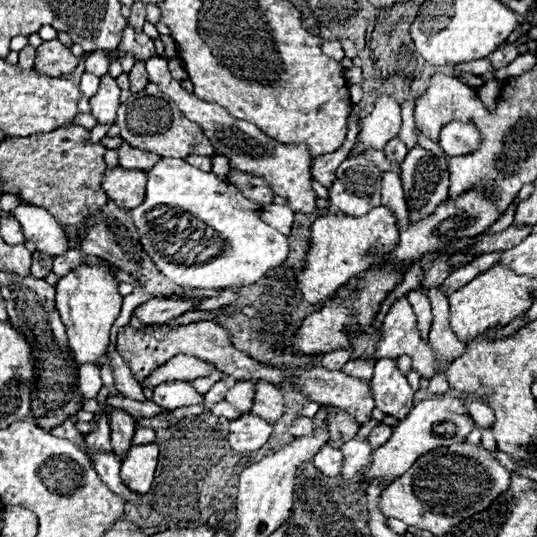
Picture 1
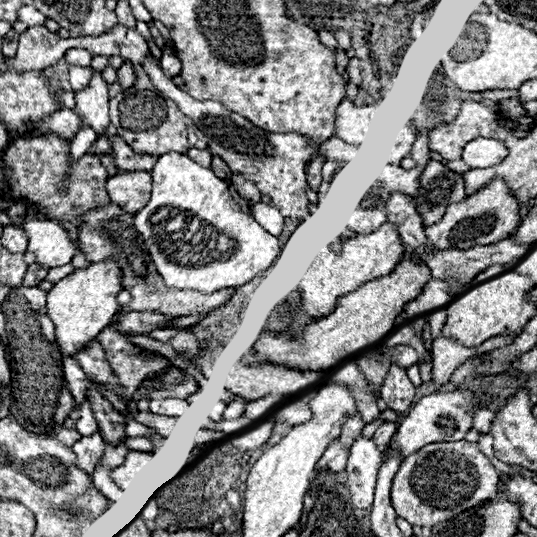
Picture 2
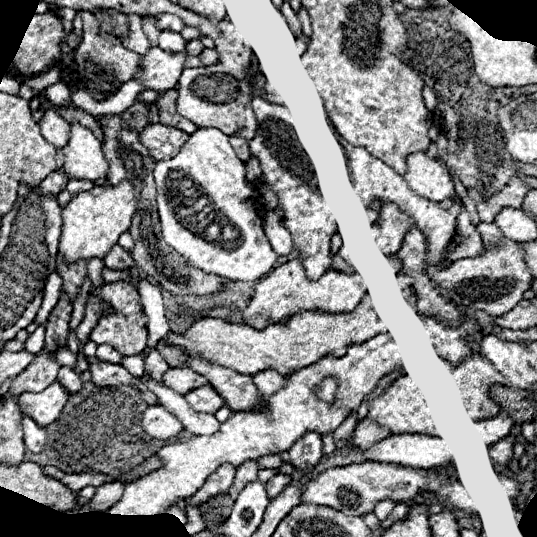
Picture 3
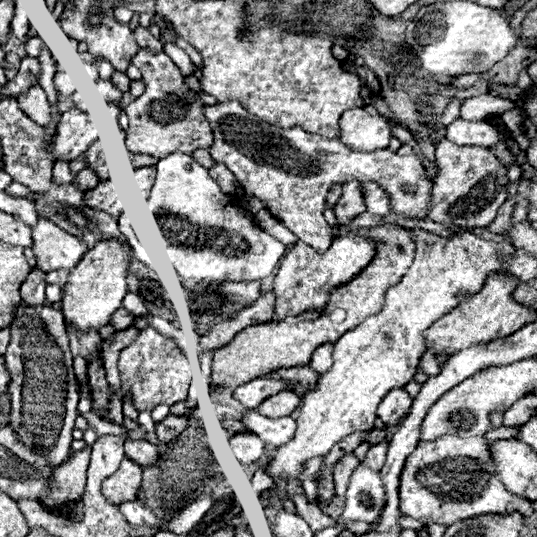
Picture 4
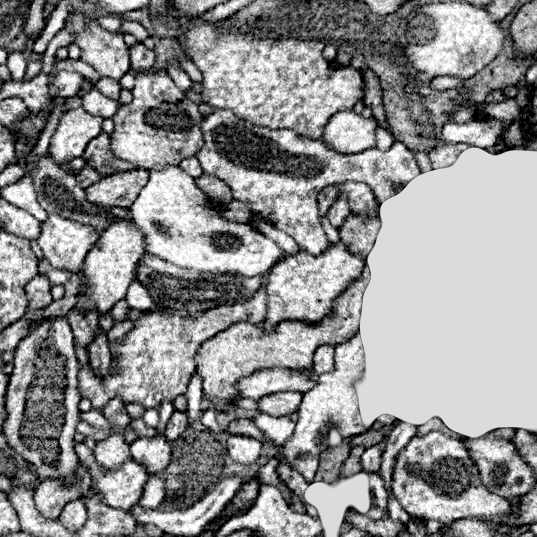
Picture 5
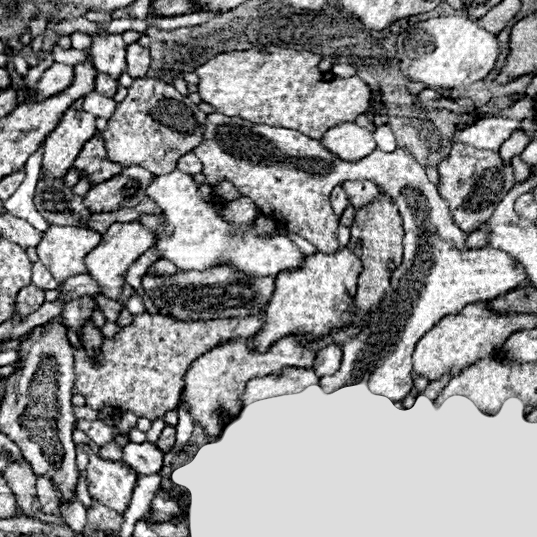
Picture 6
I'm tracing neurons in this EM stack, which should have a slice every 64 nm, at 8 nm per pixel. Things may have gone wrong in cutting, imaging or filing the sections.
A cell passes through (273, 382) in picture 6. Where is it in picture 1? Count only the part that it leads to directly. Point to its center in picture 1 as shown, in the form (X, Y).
(243, 393)

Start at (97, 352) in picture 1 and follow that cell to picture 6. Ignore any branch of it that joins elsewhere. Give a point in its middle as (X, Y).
(123, 243)

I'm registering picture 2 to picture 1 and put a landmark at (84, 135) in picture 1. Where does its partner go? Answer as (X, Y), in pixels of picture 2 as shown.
(82, 135)

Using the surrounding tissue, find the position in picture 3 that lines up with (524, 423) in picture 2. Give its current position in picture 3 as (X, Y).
(422, 524)

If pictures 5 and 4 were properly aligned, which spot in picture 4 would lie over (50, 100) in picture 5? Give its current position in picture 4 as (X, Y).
(43, 105)

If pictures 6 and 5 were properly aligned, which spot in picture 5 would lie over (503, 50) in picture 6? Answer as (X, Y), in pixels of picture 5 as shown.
(499, 41)

